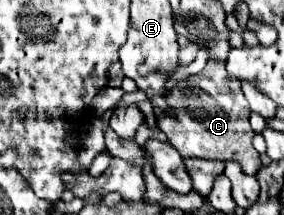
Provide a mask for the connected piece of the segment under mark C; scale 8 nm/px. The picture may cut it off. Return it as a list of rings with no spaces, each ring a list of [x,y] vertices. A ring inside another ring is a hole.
[[[219,67],[217,71],[207,69],[205,73],[189,77],[189,83],[187,83],[185,89],[181,89],[181,79],[179,79],[173,85],[171,95],[167,97],[167,105],[171,107],[171,115],[167,115],[167,111],[163,111],[159,115],[157,127],[169,137],[169,143],[181,153],[181,157],[237,161],[243,167],[243,171],[247,171],[247,175],[255,175],[259,171],[259,167],[263,167],[263,165],[261,165],[259,153],[253,147],[253,135],[255,133],[253,133],[251,125],[249,125],[249,105],[245,100],[245,95],[239,89],[239,81],[237,81],[237,87],[233,85],[233,81],[237,81],[237,79],[227,75],[227,71],[223,67]]]

